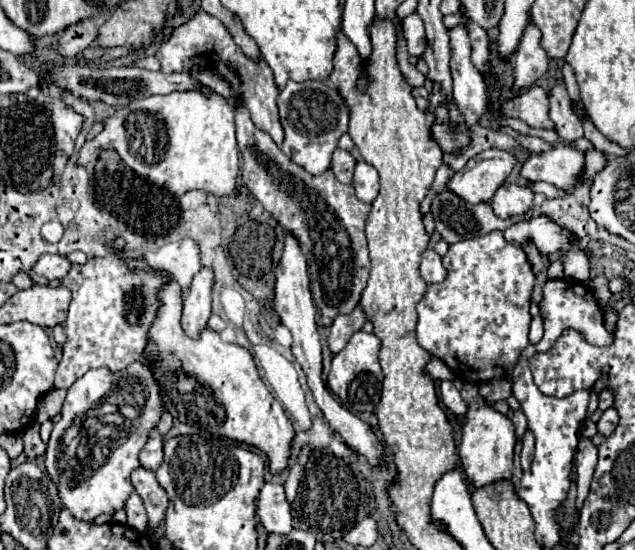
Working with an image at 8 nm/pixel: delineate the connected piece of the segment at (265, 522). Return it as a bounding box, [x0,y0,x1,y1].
[256,484,294,534]

